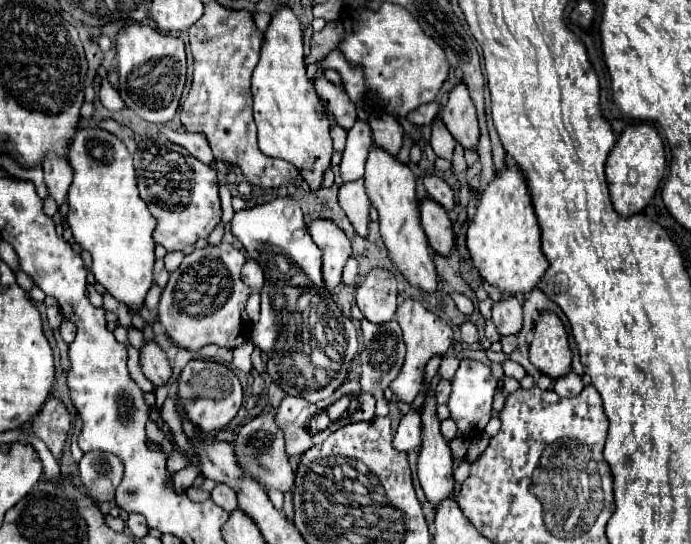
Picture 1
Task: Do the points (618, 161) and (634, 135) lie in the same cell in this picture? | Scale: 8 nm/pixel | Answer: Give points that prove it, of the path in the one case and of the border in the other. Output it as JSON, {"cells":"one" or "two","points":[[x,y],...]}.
{"cells":"one","points":[[617,158],[626,137]]}

